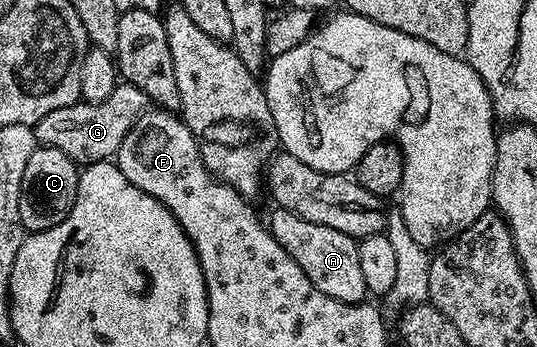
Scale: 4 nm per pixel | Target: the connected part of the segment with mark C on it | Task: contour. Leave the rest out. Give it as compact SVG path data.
M39 145L25 163L25 175L21 179L21 223L28 234L48 233L61 223L73 207L79 192L80 166L65 151L57 151L48 145Z

